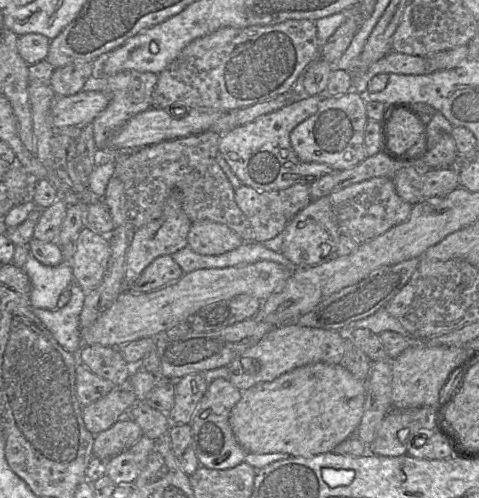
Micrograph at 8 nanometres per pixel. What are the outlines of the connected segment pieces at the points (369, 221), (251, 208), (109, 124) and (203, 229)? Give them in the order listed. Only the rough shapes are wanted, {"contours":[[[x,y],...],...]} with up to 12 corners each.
{"contours":[[[379,176],[329,195],[360,243],[406,221],[412,204]],[[242,184],[235,202],[254,240],[285,229],[311,202],[309,184],[260,191]],[[158,75],[107,78],[108,105],[92,122],[98,150],[132,116],[153,107]],[[191,222],[194,252],[220,255],[244,242],[227,225]]]}

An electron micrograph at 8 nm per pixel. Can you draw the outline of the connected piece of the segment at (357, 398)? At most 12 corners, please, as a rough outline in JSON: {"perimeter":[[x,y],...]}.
{"perimeter":[[312,363],[242,391],[247,453],[314,457],[354,434],[365,384]]}

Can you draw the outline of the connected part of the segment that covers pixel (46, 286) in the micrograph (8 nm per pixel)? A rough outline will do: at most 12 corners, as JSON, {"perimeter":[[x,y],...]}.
{"perimeter":[[30,252],[23,269],[33,307],[55,309],[74,282],[65,260],[48,266]]}

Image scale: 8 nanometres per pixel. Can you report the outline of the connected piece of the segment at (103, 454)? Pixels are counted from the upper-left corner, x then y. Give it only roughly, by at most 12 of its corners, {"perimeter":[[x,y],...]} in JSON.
{"perimeter":[[119,419],[95,435],[93,457],[110,459],[142,436],[134,420]]}

